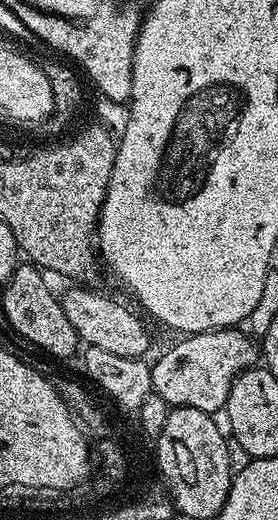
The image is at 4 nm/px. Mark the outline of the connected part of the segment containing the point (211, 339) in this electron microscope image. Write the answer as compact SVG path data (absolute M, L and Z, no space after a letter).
M239 327L219 328L213 332L193 332L185 335L173 348L168 348L160 356L157 364L151 365L152 390L155 395L162 397L171 407L193 408L203 412L219 413L227 405L228 395L232 389L232 383L239 378L247 368L253 367L258 360L258 348L252 345L248 336L240 333Z

